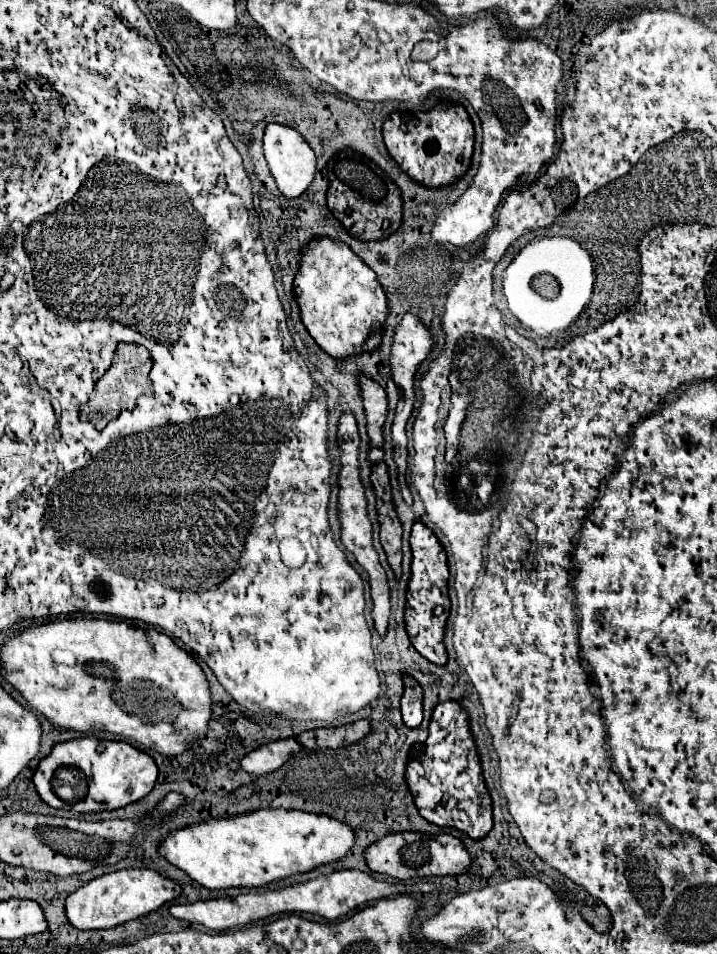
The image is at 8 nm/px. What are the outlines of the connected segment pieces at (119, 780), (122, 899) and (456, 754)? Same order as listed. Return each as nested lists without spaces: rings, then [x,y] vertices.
[[[92,737],[72,739],[54,745],[32,777],[38,795],[54,809],[76,813],[98,813],[120,809],[146,797],[158,777],[154,759],[124,741],[100,741]]]
[[[122,869],[88,881],[66,899],[66,917],[76,929],[108,929],[126,921],[144,917],[164,903],[180,897],[182,887],[178,881],[154,869]]]
[[[456,701],[436,705],[424,753],[406,767],[406,783],[424,819],[440,827],[456,827],[472,839],[482,839],[492,829],[492,799],[484,783],[482,763],[470,731],[468,711]]]

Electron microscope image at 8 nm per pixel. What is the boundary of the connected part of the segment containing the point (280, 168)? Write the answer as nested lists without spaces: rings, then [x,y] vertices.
[[[270,123],[264,133],[264,155],[278,183],[278,189],[284,197],[300,197],[314,183],[316,155],[312,147],[306,143],[306,139],[296,129],[280,125],[280,123]]]

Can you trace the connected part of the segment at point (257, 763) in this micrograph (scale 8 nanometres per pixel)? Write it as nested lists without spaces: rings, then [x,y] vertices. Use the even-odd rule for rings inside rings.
[[[296,739],[274,741],[274,743],[262,745],[256,751],[248,753],[240,761],[240,765],[246,773],[250,773],[254,777],[260,777],[264,773],[272,773],[274,769],[280,769],[290,759],[290,755],[294,755],[298,751],[302,751],[302,745]]]

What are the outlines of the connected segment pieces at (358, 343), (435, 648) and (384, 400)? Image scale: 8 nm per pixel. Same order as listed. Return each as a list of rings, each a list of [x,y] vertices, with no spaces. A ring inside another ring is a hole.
[[[316,239],[302,251],[300,271],[294,279],[300,317],[314,341],[334,359],[346,359],[378,349],[382,325],[390,313],[388,299],[376,273],[344,243]]]
[[[420,521],[412,527],[412,577],[406,593],[406,631],[414,649],[436,665],[446,665],[448,653],[444,647],[444,629],[450,615],[450,597],[448,597],[448,559],[444,547],[438,543],[436,535]]]
[[[360,377],[360,389],[362,389],[362,399],[364,399],[366,419],[368,419],[368,435],[372,441],[368,459],[372,463],[380,463],[384,461],[382,425],[388,415],[388,397],[386,397],[386,391],[368,377]]]

